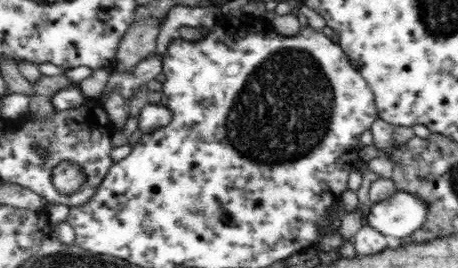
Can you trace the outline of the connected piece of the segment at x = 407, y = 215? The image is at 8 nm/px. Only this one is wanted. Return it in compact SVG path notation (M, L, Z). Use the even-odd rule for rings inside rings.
M398 190L395 195L371 206L367 225L383 235L407 239L424 224L426 217L427 206L422 199Z

